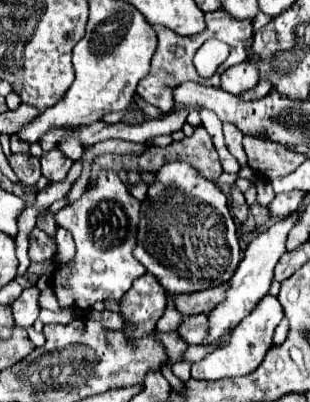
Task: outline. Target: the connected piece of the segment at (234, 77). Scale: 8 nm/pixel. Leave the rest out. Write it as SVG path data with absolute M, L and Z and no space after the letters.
M243 61L243 63L227 69L221 75L221 87L233 95L241 95L241 93L253 89L257 83L259 83L259 69L251 61Z

